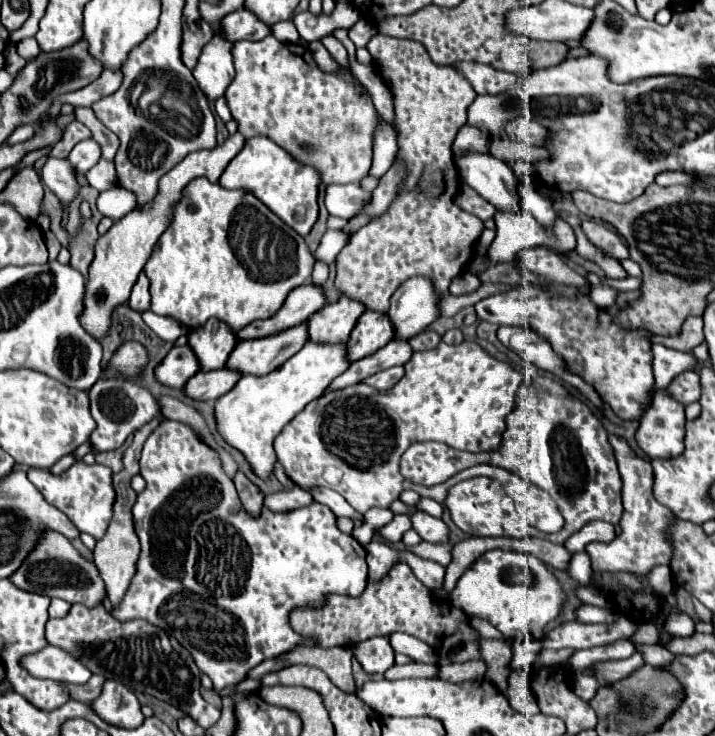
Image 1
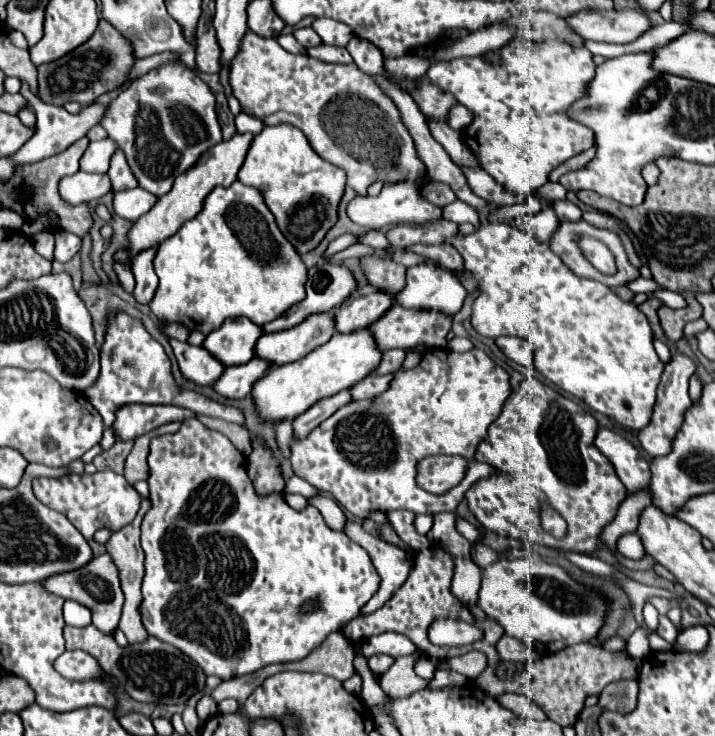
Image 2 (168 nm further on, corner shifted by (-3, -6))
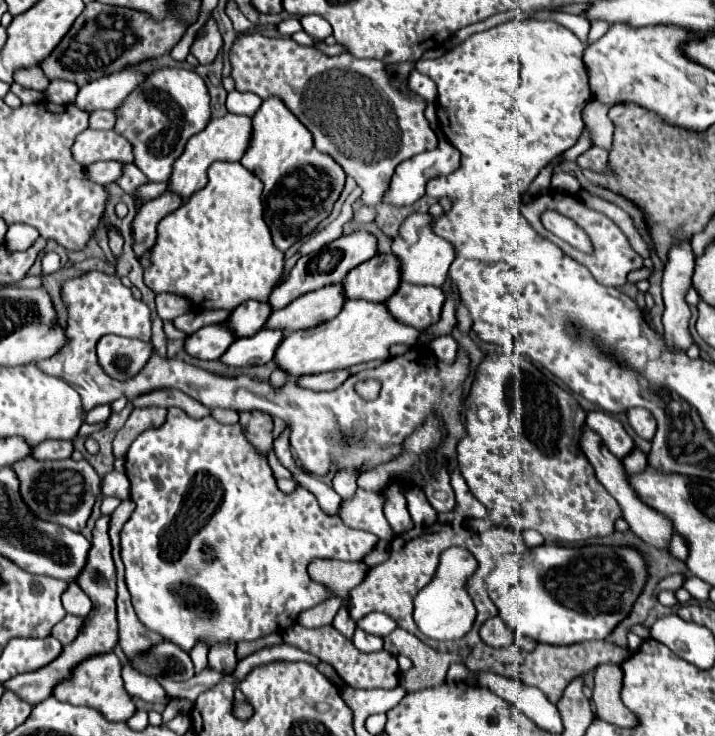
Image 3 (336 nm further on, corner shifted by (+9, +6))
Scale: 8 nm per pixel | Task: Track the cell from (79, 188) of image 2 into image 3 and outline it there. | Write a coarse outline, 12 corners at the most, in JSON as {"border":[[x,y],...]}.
{"border":[[120,162],[84,166],[84,178],[96,184],[114,182],[122,174]]}

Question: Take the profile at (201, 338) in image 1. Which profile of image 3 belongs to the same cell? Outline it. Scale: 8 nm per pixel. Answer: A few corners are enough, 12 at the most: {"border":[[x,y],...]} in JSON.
{"border":[[248,300],[230,312],[224,326],[236,338],[264,326],[270,304]]}

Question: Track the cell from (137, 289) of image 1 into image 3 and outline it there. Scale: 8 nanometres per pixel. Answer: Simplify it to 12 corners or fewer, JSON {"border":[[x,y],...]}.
{"border":[[164,192],[146,202],[132,222],[136,258],[154,246],[158,222],[182,200]]}

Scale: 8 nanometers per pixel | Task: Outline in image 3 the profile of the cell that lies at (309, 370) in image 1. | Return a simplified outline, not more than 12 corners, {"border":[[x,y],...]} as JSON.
{"border":[[384,304],[284,336],[274,354],[294,380],[388,358],[420,332]]}

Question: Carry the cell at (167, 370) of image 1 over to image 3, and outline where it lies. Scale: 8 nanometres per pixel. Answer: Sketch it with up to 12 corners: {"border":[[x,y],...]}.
{"border":[[220,324],[188,336],[184,348],[192,358],[218,360],[232,342]]}

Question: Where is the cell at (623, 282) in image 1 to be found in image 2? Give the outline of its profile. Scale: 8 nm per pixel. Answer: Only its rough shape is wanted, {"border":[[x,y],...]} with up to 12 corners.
{"border":[[670,290],[654,292],[668,308],[686,308],[686,300]]}

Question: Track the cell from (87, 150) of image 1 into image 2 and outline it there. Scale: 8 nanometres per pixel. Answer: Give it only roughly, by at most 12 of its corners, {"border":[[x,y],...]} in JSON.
{"border":[[114,140],[90,142],[80,170],[106,172]]}

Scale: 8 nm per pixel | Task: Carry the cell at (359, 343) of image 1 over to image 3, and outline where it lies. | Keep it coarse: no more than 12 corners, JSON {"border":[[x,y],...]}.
{"border":[[400,284],[384,306],[422,332],[440,320],[444,292]]}

